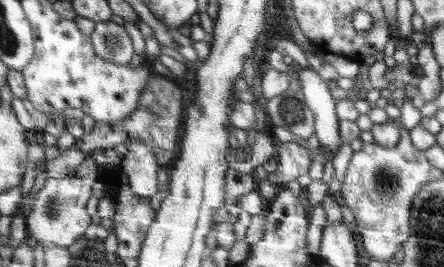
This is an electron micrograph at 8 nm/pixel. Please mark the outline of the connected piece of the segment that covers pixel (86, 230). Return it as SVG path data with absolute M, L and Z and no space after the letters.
M92 155L85 157L81 167L75 170L75 175L69 175L67 178L49 177L37 193L37 203L27 217L31 239L40 241L46 248L57 246L69 248L83 236L92 234L90 225L93 219L87 211L87 203L94 195L95 183L99 181L101 181L99 165Z

